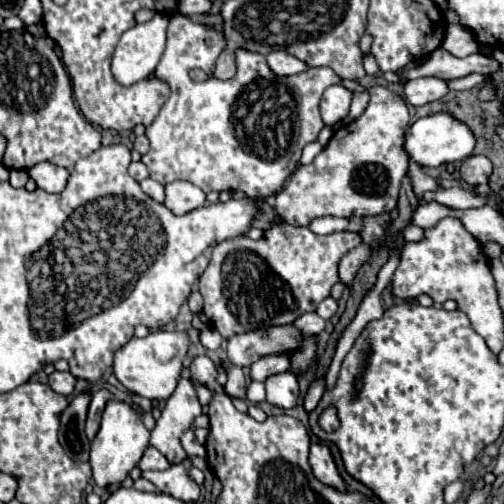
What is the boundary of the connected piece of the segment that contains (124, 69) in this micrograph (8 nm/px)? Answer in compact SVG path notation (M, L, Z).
M155 14L149 22L143 22L143 24L135 24L133 28L129 28L121 38L119 38L119 44L115 48L115 54L113 54L113 64L111 64L111 70L113 70L113 76L117 78L119 84L123 86L129 86L129 84L135 84L139 80L145 80L153 74L163 50L165 50L165 40L167 40L167 24L169 24L169 18L163 16L163 14Z

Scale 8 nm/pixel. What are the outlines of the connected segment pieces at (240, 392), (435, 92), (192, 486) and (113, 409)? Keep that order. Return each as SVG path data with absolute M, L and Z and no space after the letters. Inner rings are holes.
M223 364L223 370L227 372L227 384L225 384L225 392L235 396L235 398L245 398L247 386L245 386L245 376L243 370L239 366L233 364Z
M417 78L405 84L405 98L413 106L423 106L441 100L449 92L449 86L441 78Z
M185 460L177 466L171 466L163 472L143 472L141 476L153 482L159 490L171 494L173 498L179 498L183 502L197 502L199 498L199 486L189 478L187 470L191 468L191 462Z
M109 400L103 412L101 428L95 440L91 442L89 464L93 468L95 484L101 488L111 486L111 484L121 484L127 478L127 474L137 466L147 446L149 446L149 430L143 426L143 420L133 410L133 406L123 400Z

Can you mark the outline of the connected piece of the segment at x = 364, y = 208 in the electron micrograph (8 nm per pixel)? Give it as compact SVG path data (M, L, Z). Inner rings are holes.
M373 86L369 94L371 94L371 100L367 110L355 122L337 130L329 140L329 144L323 148L323 152L309 166L299 166L297 172L285 184L285 188L275 196L275 208L287 224L309 226L311 220L321 216L367 218L367 216L387 214L393 208L397 208L401 180L405 178L407 166L409 166L409 156L403 150L403 136L409 126L409 110L405 100L397 92L385 86Z

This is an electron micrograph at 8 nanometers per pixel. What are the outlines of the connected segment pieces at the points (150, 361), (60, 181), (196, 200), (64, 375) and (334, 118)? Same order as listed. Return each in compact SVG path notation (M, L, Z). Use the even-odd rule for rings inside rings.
M155 330L147 338L131 338L123 348L115 352L113 370L117 380L131 392L149 398L149 400L167 400L183 370L183 360L187 356L189 348L189 334L187 332L167 332L167 330Z
M39 162L27 172L37 182L37 188L45 192L63 192L63 188L67 186L67 178L69 178L69 172L65 168L55 166L51 162Z
M175 180L165 186L165 202L163 202L173 214L181 216L195 208L201 208L205 204L205 192L197 188L191 182Z
M55 370L49 376L49 386L57 394L63 394L63 396L71 396L75 392L75 382L77 382L77 378L71 372L59 372L59 370Z
M341 84L329 86L323 92L323 98L321 98L321 118L323 118L325 126L337 124L337 122L341 122L349 114L351 96L353 96L353 92L349 92Z

